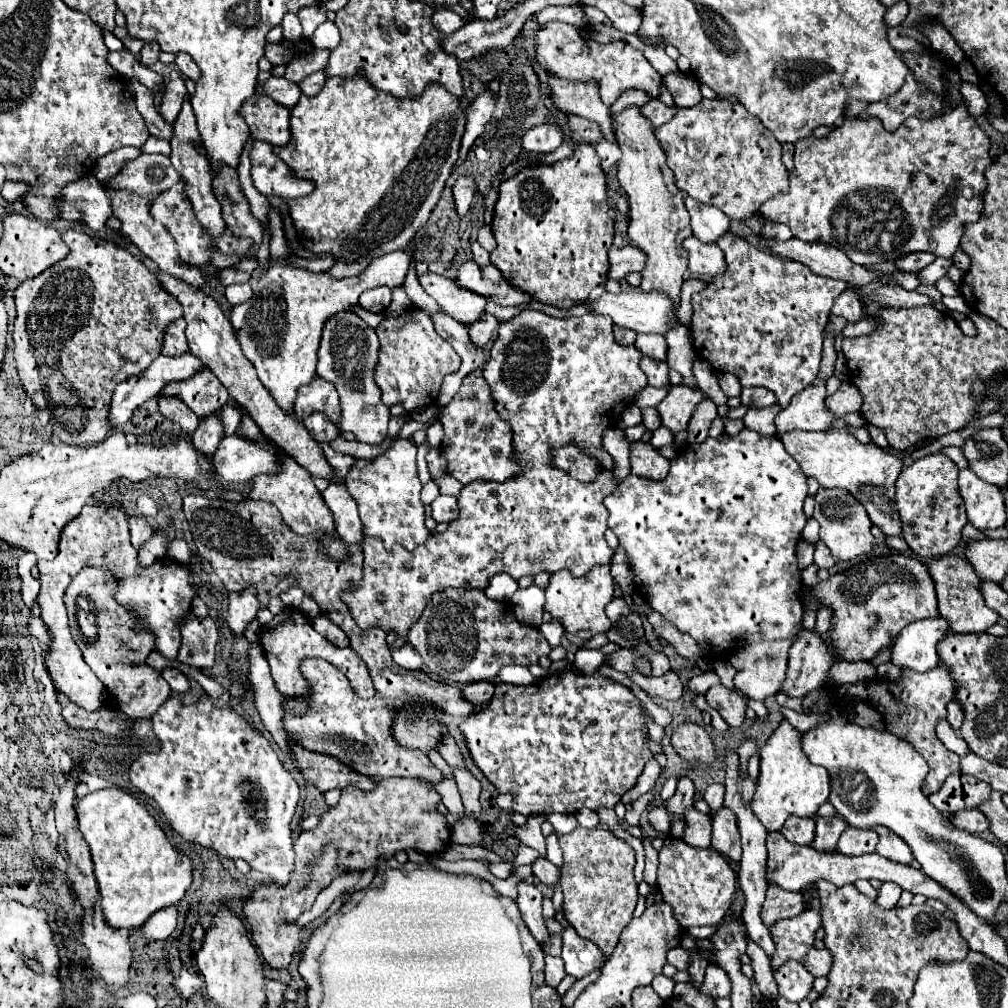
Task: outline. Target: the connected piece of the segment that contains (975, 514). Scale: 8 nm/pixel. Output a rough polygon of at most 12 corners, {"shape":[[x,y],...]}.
{"shape":[[973,470],[959,472],[969,522],[1005,524],[1005,496]]}

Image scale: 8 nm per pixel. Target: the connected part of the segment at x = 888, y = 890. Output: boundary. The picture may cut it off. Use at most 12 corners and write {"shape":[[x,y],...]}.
{"shape":[[893,882],[879,888],[879,906],[893,908],[902,889]]}

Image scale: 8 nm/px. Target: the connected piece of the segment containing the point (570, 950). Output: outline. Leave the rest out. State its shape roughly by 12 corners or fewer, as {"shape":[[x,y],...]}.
{"shape":[[573,928],[563,932],[565,970],[583,978],[601,970],[605,954]]}

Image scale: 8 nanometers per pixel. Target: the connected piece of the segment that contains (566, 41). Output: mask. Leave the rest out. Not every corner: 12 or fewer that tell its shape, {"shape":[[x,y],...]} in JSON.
{"shape":[[549,22],[537,62],[561,78],[595,78],[611,106],[627,88],[659,96],[661,74],[623,40]]}

